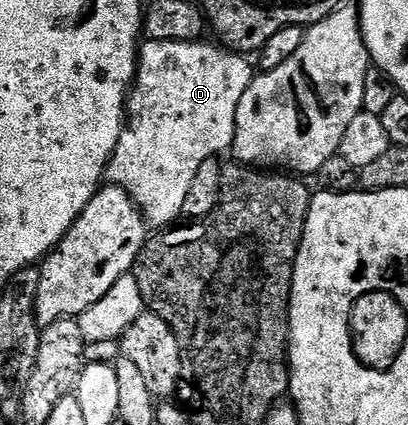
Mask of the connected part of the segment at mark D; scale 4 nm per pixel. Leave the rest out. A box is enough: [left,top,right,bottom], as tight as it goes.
[106,40,256,228]

